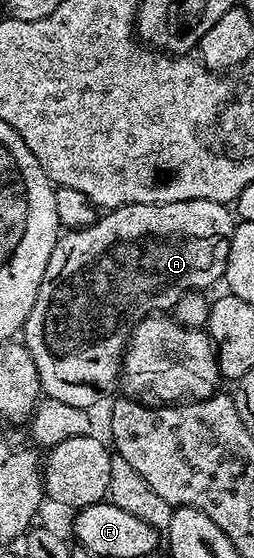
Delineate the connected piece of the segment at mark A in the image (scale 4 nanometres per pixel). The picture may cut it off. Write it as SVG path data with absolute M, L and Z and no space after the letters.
M190 199L178 203L162 203L161 205L123 205L117 209L109 209L96 222L88 223L81 229L69 228L58 238L54 251L50 251L50 263L46 263L46 275L42 275L42 283L38 287L38 295L34 299L34 307L26 319L22 330L22 343L30 351L30 359L34 359L34 367L38 367L38 379L43 396L50 401L70 403L70 407L91 410L92 405L99 403L103 397L111 398L120 385L122 358L126 344L125 334L116 333L120 324L127 317L139 319L157 311L168 311L179 301L179 297L188 290L208 291L215 281L219 282L224 275L228 262L228 252L232 242L232 233L238 224L233 210L227 204L206 199Z

